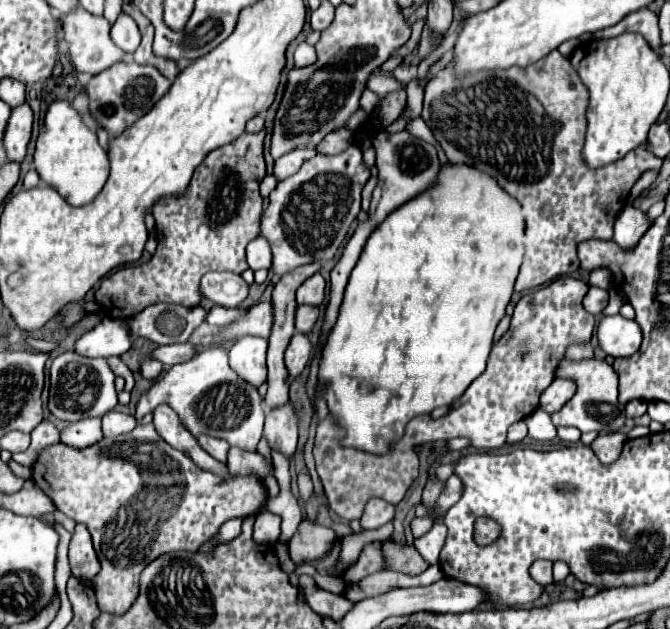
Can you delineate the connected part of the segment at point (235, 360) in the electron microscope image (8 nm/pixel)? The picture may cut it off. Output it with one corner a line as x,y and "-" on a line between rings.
244,335
230,347
230,367
256,387
266,379
266,347
268,341
254,335

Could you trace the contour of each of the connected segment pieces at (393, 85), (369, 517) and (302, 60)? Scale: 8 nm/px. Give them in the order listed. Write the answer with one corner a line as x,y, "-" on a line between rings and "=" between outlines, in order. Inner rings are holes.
370,75
368,77
368,85
366,85
372,93
376,93
380,97
380,101
394,91
404,91
406,85
396,81
392,75
=
370,499
360,523
364,529
378,529
378,527
386,525
388,521
392,521
394,515
396,515
394,505
390,505
388,501
382,501
382,499
=
300,43
294,51
294,65
296,67
306,67
306,65
314,63
314,57
316,57
314,47
308,45
308,43

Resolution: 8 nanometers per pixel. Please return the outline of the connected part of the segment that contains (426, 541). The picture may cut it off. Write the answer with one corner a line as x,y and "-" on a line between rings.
434,523
434,527
428,533
424,533
414,541
414,547
418,547
422,557
430,565
434,565
439,562
440,549
444,547
444,541
446,541
446,527
442,523

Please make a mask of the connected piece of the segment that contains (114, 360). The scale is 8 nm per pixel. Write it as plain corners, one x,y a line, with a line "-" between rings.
109,357
107,358
107,362
114,374
117,374
117,376
121,376
125,379
126,383
124,390
131,392
135,385
134,375
131,370
126,366
120,357

